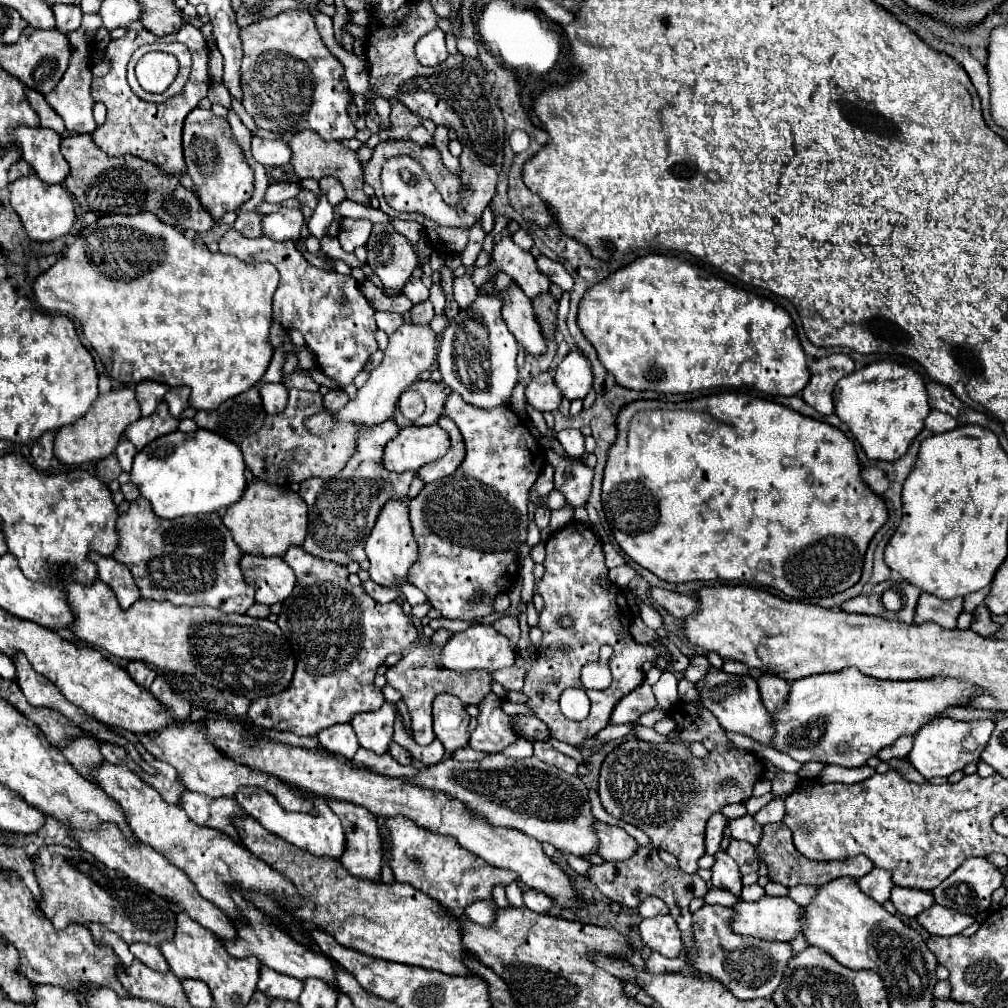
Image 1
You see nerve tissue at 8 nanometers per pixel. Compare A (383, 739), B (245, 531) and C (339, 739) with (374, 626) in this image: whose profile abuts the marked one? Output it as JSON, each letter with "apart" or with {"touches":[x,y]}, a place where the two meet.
{"A":{"touches":[367,711]},"B":{"touches":[288,548]},"C":{"touches":[332,725]}}

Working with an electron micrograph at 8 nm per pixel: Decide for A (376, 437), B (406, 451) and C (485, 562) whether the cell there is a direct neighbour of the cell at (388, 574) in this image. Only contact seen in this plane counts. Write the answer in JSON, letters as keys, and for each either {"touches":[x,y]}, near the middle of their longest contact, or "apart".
{"A":{"touches":[374,523]},"B":"apart","C":{"touches":[414,539]}}

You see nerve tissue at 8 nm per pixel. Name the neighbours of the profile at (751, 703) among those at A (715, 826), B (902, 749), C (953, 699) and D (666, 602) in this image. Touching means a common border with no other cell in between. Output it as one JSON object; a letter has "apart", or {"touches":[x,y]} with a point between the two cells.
{"A":"apart","B":"apart","C":{"touches":[773,730]},"D":"apart"}

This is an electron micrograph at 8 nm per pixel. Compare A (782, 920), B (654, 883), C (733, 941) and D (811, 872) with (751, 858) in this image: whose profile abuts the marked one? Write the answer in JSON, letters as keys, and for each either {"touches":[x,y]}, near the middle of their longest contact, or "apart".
{"A":"apart","B":"apart","C":"apart","D":{"touches":[758,859]}}

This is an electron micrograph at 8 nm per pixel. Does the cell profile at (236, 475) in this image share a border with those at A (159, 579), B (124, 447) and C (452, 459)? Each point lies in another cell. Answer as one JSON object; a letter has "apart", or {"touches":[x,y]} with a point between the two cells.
{"A":{"touches":[173,517]},"B":{"touches":[132,461]},"C":"apart"}

